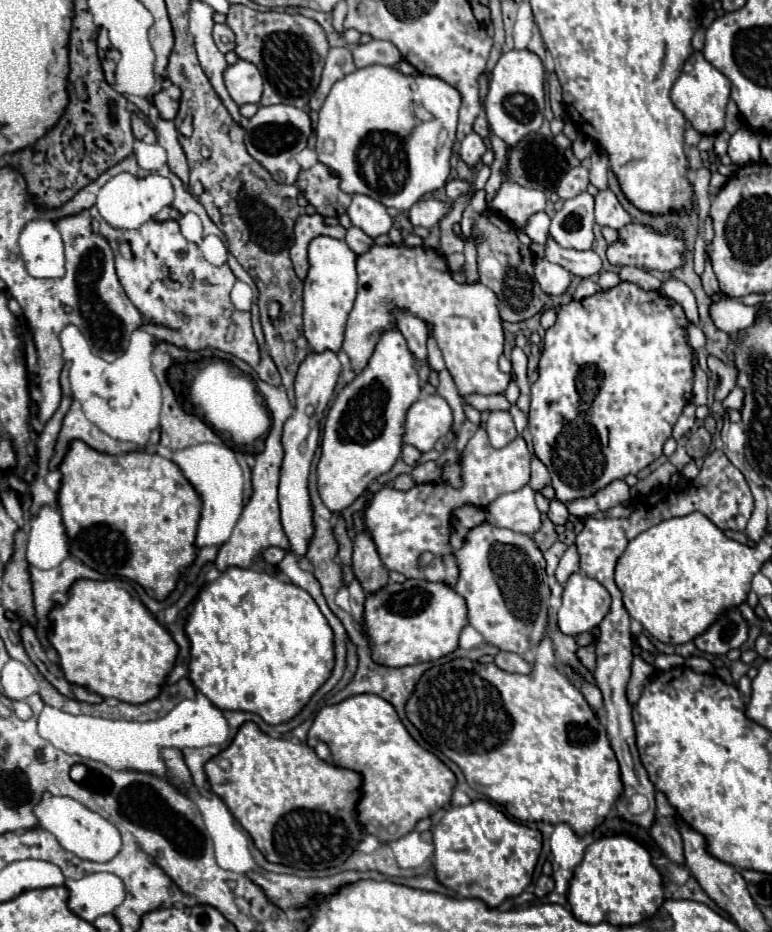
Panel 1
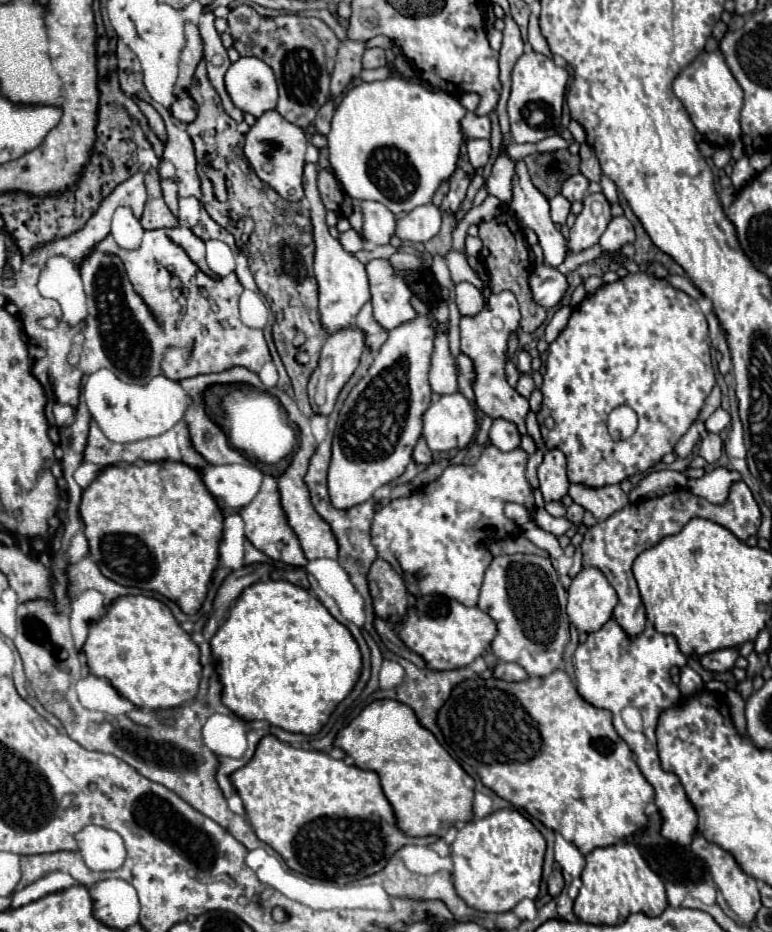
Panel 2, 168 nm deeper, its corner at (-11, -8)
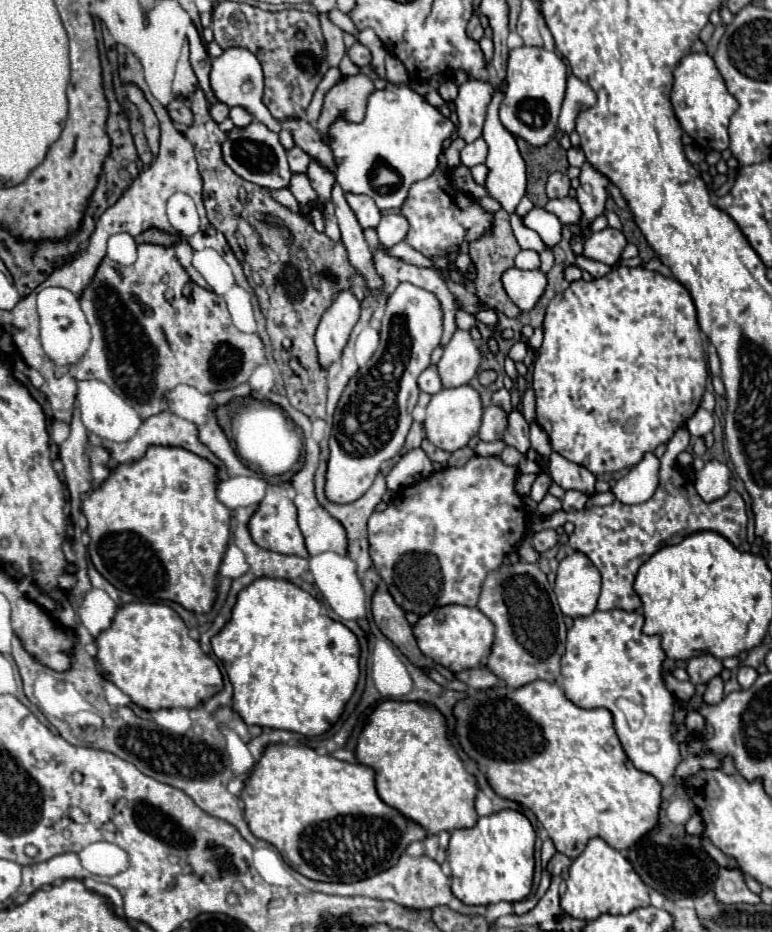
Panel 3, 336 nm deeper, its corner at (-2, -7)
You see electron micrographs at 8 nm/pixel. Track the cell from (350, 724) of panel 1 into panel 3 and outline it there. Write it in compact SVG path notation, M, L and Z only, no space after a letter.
M386 699L366 719L356 743L356 761L376 771L376 791L380 799L400 811L408 821L418 823L428 833L452 831L462 827L474 827L478 815L474 811L476 779L464 769L454 747L446 737L446 723L438 709L424 703L404 703Z

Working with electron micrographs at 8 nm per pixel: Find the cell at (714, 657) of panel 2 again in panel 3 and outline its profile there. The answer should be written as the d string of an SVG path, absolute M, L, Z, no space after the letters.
M714 655L692 657L692 659L688 661L688 667L686 667L686 671L688 671L688 675L690 675L690 681L692 681L694 685L698 685L698 683L708 683L712 677L720 675L722 669L724 669L724 667L722 667L722 661L720 661L718 657L714 657Z

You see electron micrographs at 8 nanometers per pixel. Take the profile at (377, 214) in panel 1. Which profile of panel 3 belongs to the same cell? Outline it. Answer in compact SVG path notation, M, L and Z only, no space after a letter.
M346 193L346 201L350 203L352 211L356 213L356 219L362 225L362 229L370 229L370 227L376 227L380 223L382 213L380 213L376 203L368 195Z

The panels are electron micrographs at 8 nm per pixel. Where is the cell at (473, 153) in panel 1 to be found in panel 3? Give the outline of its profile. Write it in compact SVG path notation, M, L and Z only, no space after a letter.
M476 139L474 143L464 145L464 149L462 149L462 163L466 167L474 167L478 163L484 163L486 161L486 155L488 155L486 141L484 139Z

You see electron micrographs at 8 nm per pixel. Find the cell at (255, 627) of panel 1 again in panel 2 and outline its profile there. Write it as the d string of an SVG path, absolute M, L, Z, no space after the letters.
M261 580L245 588L231 608L229 618L213 636L211 650L225 686L223 704L227 708L247 722L265 720L271 726L297 734L321 732L339 702L353 690L363 666L361 650L353 634L337 622L313 594L285 580Z

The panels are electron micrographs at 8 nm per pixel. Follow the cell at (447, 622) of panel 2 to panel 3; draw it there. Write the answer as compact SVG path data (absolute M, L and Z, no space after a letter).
M462 605L436 607L428 615L422 615L412 627L412 631L422 655L454 673L478 667L490 653L494 641L492 621L488 621L488 617L482 615L478 607L462 607Z

